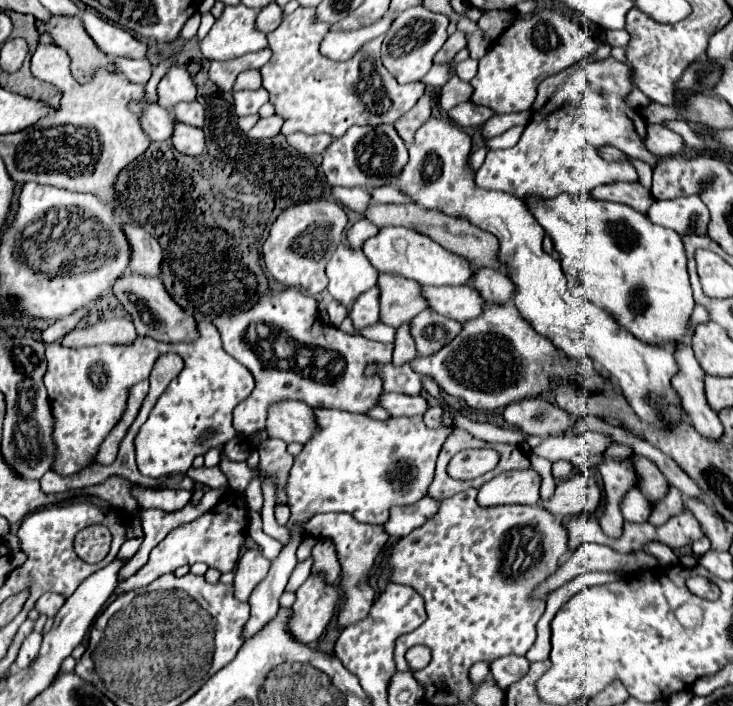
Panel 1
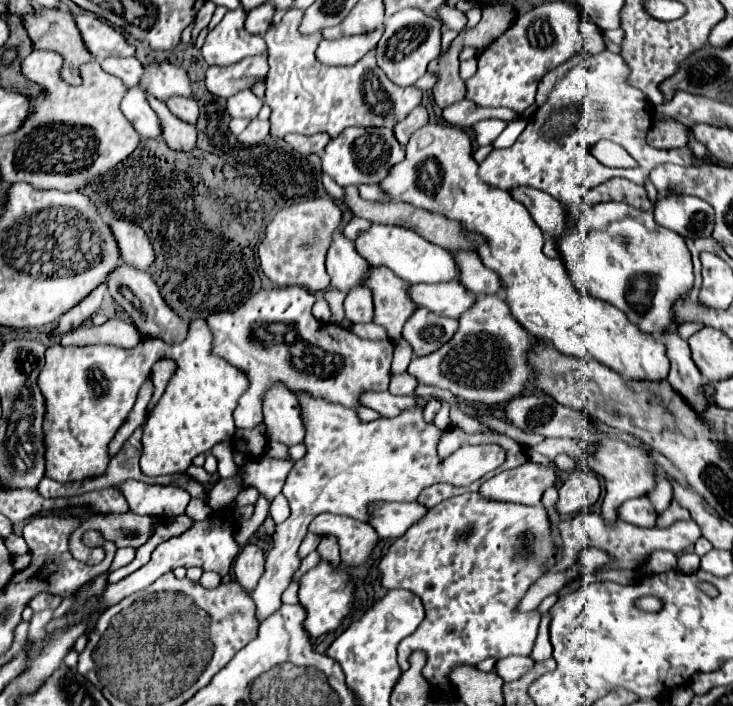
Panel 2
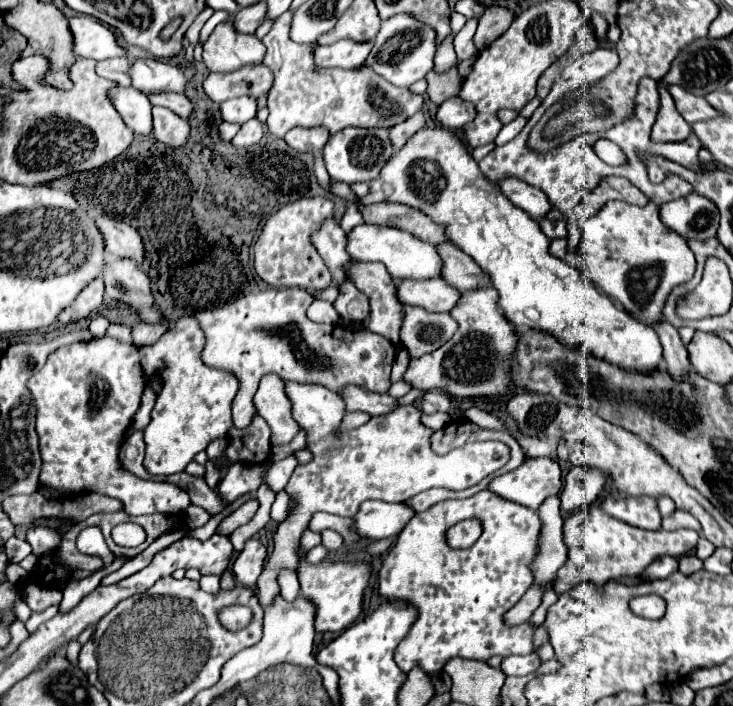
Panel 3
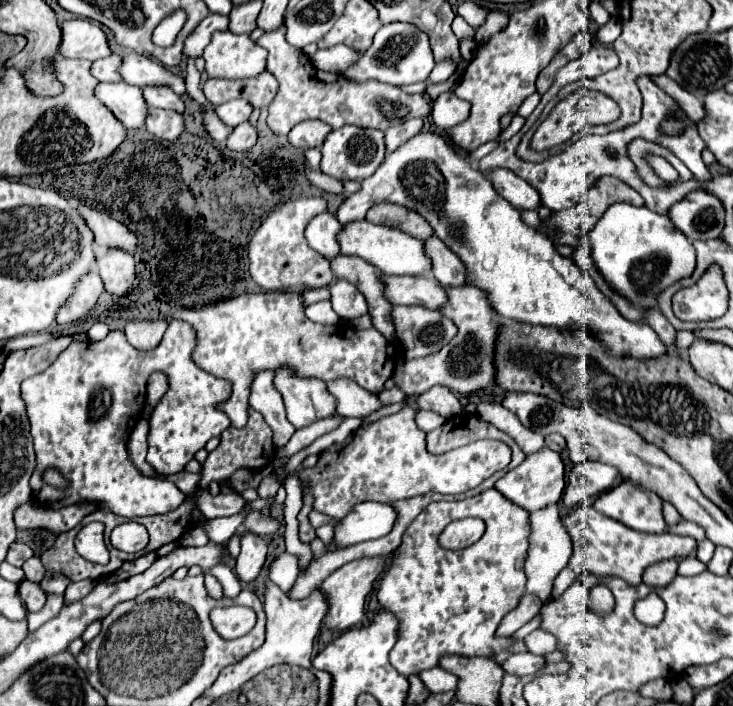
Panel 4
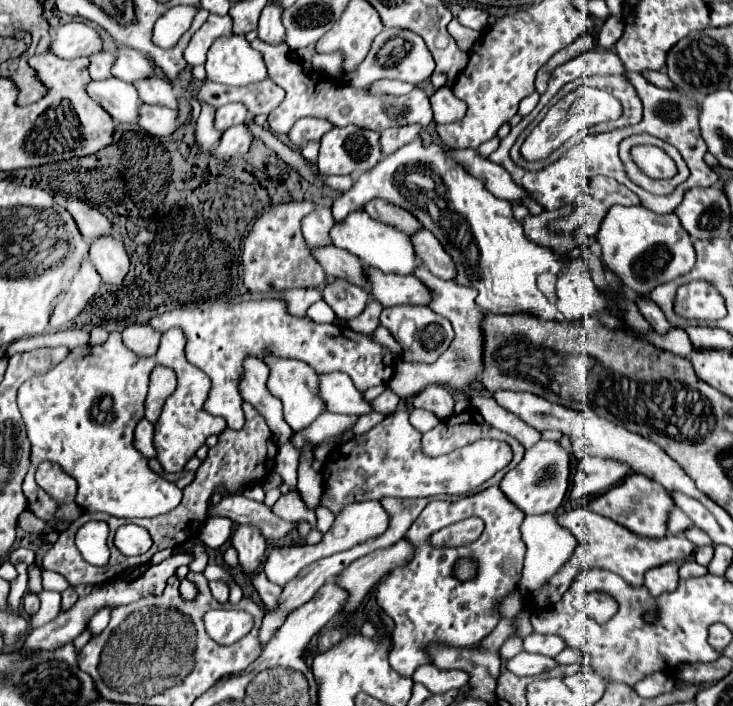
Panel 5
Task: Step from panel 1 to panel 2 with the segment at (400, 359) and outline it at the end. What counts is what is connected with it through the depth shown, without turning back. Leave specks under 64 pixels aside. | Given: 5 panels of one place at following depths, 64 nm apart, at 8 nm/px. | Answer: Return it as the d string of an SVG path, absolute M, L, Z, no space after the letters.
M398 338L394 342L394 360L392 360L392 374L400 374L400 372L406 372L412 356L414 356L414 350L412 346L404 340L404 338Z

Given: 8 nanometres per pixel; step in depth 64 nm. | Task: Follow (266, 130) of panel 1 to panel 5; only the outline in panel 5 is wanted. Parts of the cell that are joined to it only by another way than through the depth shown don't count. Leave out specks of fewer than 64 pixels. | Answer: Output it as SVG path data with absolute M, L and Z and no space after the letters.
M238 124L238 126L228 128L222 134L222 140L220 140L218 148L214 150L214 156L216 158L230 158L234 154L244 154L250 150L250 144L252 144L252 134L250 134L248 126Z

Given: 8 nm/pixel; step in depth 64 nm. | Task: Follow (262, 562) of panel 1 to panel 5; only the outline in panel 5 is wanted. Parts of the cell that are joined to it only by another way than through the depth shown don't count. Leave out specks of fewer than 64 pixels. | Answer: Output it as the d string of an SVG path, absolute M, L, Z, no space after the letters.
M236 526L232 536L232 546L238 550L240 568L244 574L254 574L266 558L266 540L256 532L256 528Z

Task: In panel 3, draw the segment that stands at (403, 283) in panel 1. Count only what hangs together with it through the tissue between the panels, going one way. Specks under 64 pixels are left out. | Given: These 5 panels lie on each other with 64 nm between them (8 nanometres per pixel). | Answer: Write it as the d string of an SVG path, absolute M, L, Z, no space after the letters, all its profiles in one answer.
M354 262L348 268L350 280L356 288L370 298L370 320L368 330L382 334L392 340L394 346L400 346L400 326L404 320L404 304L398 300L396 282L388 274L384 264Z

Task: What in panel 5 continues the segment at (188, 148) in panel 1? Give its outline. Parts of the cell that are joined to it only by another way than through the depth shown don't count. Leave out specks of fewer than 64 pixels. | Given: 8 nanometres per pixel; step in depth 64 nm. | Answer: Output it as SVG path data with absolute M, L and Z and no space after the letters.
M142 104L142 112L140 112L138 124L146 132L150 132L154 136L170 136L178 128L176 120L178 120L178 112L176 110Z

